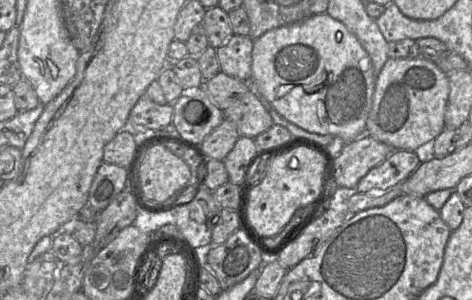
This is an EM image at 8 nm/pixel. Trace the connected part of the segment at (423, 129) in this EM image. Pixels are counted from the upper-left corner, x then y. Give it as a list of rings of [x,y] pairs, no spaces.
[[[421,57],[414,59],[389,58],[386,61],[385,65],[383,66],[382,70],[376,77],[372,107],[366,123],[366,134],[389,145],[393,149],[393,151],[397,150],[415,151],[421,145],[429,141],[434,141],[435,138],[445,129],[445,110],[448,102],[448,96],[449,96],[448,74],[446,74],[442,69],[440,69],[439,66],[434,62]]]

